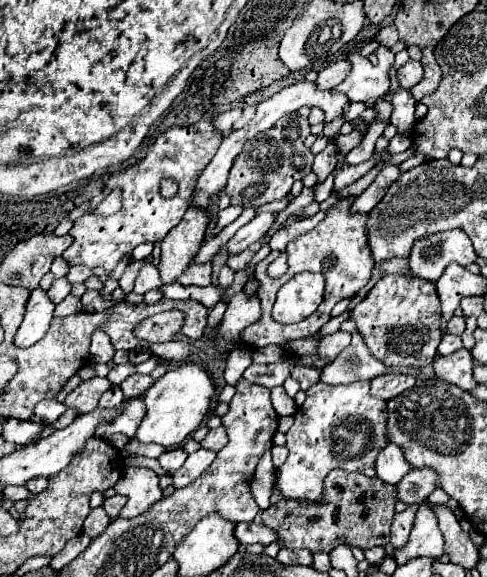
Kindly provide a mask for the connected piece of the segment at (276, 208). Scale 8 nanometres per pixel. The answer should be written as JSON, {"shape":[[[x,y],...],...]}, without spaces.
{"shape":[[[287,196],[280,201],[274,201],[272,203],[262,205],[257,209],[257,213],[268,212],[268,211],[271,213],[280,213],[289,205],[289,203],[290,203],[290,197]]]}

